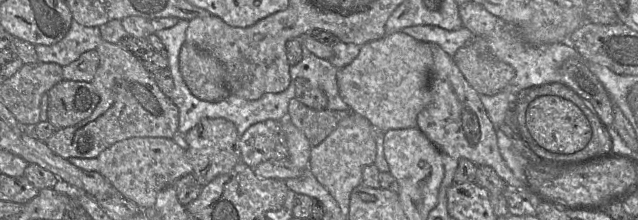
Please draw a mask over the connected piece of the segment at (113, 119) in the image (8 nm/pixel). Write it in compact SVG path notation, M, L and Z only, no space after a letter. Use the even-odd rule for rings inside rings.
M102 41L96 48L99 66L91 81L100 101L92 114L74 126L61 128L46 141L55 154L90 159L111 145L132 137L173 138L179 132L179 109L157 85L142 60L117 44Z

